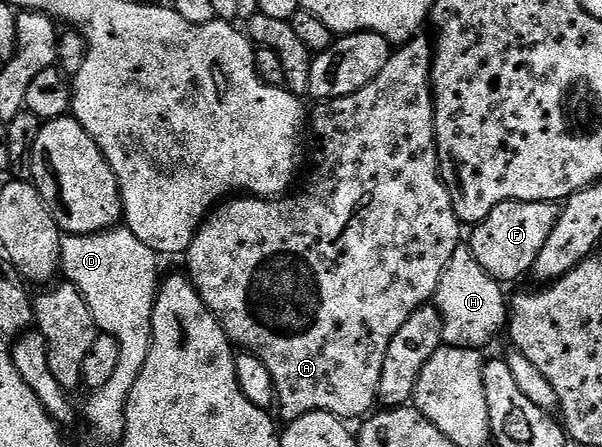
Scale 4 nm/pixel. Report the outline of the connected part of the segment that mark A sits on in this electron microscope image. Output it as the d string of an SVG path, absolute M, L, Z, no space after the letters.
M424 34L417 35L393 51L382 74L378 74L374 82L349 96L317 103L316 109L310 112L310 136L316 139L316 177L305 186L304 192L297 196L288 194L283 198L229 199L205 219L196 231L192 245L188 247L186 272L202 302L206 302L206 306L215 314L233 345L240 347L241 344L244 347L241 349L257 356L266 370L270 370L278 408L280 404L281 421L291 422L311 412L329 412L345 422L367 417L378 404L382 366L386 362L386 350L390 350L390 342L394 342L394 334L402 330L406 318L410 318L414 310L435 297L442 282L442 274L450 258L454 258L454 250L461 247L462 225L456 216L450 190L440 177L440 153L436 147L436 105L432 94L433 53L433 41L429 37L427 40Z

